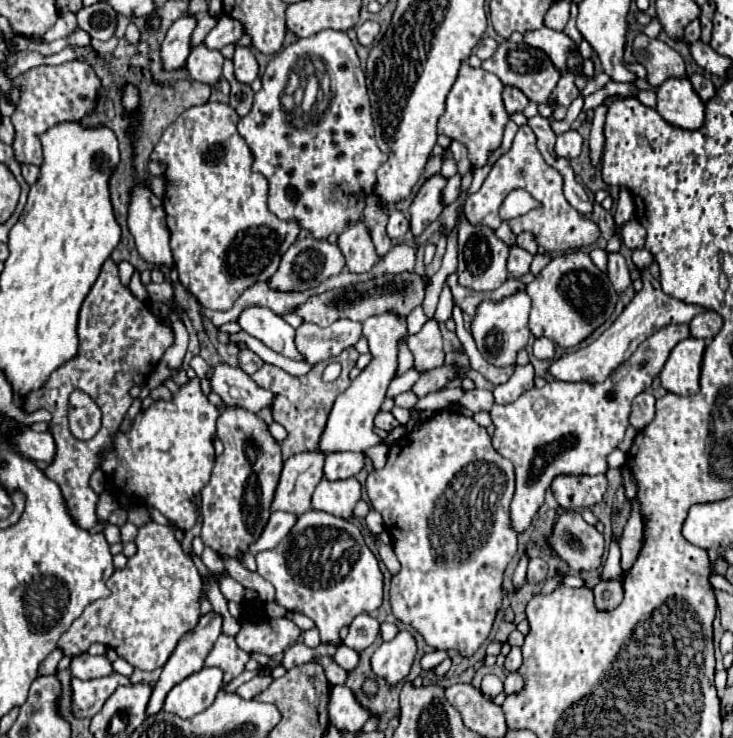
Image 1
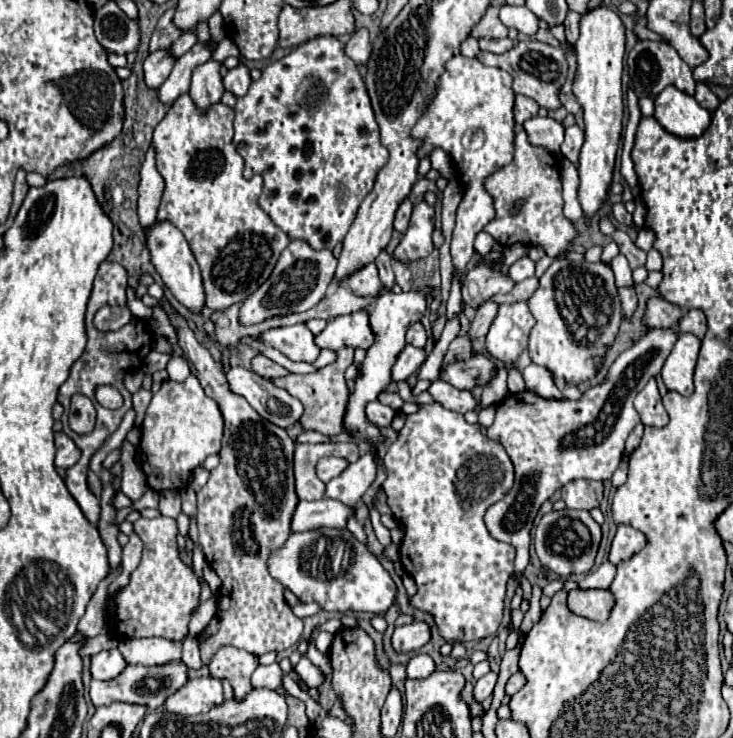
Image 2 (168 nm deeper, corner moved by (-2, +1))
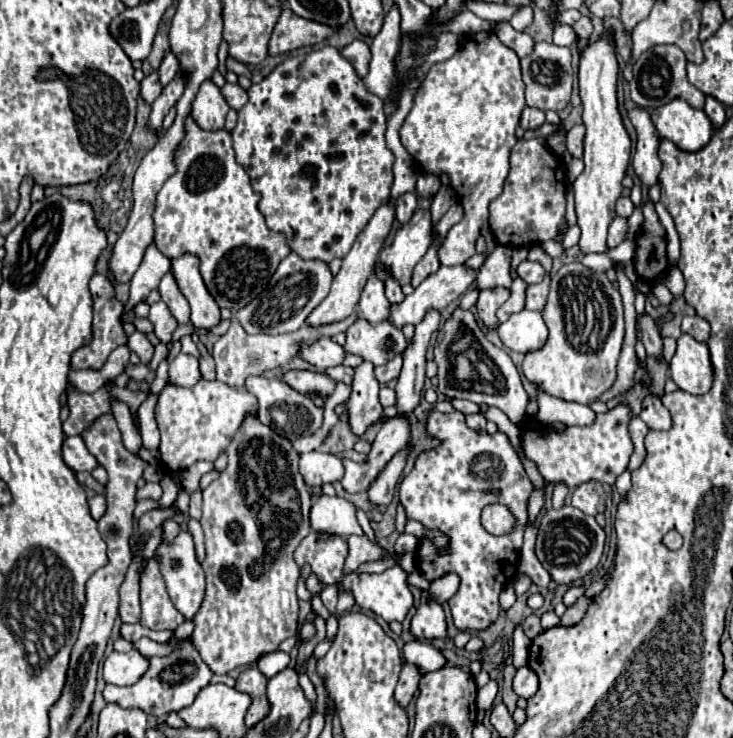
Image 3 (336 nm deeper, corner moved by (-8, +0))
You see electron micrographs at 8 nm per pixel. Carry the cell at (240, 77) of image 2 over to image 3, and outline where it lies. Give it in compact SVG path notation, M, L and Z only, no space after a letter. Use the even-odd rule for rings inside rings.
M226 84L222 88L222 94L224 94L226 102L236 110L240 110L248 102L248 92L240 84Z

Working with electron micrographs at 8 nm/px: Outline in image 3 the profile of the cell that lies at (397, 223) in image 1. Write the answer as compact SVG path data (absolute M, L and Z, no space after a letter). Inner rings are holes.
M402 194L396 200L396 218L400 224L408 224L416 210L416 194Z

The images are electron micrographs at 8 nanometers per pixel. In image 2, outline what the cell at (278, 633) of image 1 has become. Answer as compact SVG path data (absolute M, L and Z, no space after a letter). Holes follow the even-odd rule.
M162 297L158 305L166 311L168 321L172 323L178 345L184 353L184 359L188 361L192 373L198 377L206 393L218 401L222 415L224 415L224 439L222 439L222 449L220 449L220 465L212 469L208 483L198 491L198 545L208 561L208 565L214 569L214 573L220 577L222 585L216 597L216 619L218 619L218 631L214 635L208 635L206 629L198 635L198 645L200 645L200 657L202 663L208 665L214 657L214 653L224 647L232 645L236 649L248 651L256 657L264 655L266 651L284 651L288 647L294 647L300 641L302 633L302 619L298 619L290 605L284 599L286 587L270 577L266 561L270 555L284 545L284 541L292 535L290 531L290 521L294 515L294 509L298 505L298 495L294 491L294 441L288 437L288 433L280 427L274 427L272 423L266 423L252 407L250 403L242 397L230 391L230 385L226 381L226 375L218 363L214 363L212 355L204 345L198 343L194 337L192 329L188 327L186 319L174 311L170 301Z

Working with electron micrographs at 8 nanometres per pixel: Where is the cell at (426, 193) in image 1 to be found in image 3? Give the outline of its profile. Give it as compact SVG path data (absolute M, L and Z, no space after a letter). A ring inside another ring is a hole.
M416 210L412 220L404 224L394 242L380 252L380 260L390 268L392 276L404 286L412 278L414 266L424 258L432 244L432 216L428 210Z

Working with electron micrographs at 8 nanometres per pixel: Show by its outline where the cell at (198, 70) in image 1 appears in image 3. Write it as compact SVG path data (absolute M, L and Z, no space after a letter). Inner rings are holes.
M204 80L204 84L200 84L198 94L192 102L192 116L196 124L202 130L220 130L224 128L228 110L230 106L224 100L222 90L212 80Z

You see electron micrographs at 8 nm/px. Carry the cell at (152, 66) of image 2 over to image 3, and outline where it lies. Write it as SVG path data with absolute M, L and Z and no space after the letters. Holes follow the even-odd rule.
M154 70L152 74L148 74L148 76L144 76L144 80L140 82L142 84L142 98L148 102L148 104L152 104L158 96L160 96L160 92L162 92L162 84L160 84L160 76L158 76L158 70Z

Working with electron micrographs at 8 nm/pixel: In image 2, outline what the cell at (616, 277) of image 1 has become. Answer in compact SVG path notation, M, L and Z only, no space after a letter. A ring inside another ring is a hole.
M620 289L620 299L622 299L622 311L624 311L624 319L632 319L636 307L638 307L638 297L634 293L634 289Z

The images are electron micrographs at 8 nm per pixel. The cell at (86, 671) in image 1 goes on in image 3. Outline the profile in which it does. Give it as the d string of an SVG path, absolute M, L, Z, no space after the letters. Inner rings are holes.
M130 650L126 654L112 652L104 660L104 680L106 684L116 686L128 686L140 680L140 676L148 670L148 658L144 658L140 652Z

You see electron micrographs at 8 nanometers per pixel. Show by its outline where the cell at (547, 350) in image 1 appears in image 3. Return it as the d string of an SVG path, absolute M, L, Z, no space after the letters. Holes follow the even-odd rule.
M544 390L536 392L538 404L538 422L542 424L552 424L552 422L562 422L566 426L588 426L594 422L594 412L578 402L566 402L556 396L550 396Z

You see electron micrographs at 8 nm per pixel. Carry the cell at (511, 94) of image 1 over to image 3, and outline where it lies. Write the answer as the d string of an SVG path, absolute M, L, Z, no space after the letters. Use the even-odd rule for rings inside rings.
M524 108L524 112L522 112L522 120L520 120L520 126L524 128L524 130L528 130L528 128L536 128L536 126L540 126L540 124L544 124L544 112L540 112L540 108Z

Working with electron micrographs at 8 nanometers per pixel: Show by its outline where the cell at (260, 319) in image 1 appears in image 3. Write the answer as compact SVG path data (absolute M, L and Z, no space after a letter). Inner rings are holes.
M320 336L314 342L300 342L300 358L310 362L312 366L318 368L318 372L322 372L324 368L330 366L338 366L344 360L344 350L340 344L334 344L330 338Z

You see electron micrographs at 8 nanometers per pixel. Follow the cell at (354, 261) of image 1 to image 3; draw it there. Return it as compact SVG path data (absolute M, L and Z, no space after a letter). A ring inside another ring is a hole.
M376 274L370 276L366 282L360 302L358 302L358 314L366 318L372 324L378 324L382 320L388 320L388 298L384 296L384 282L376 280Z

